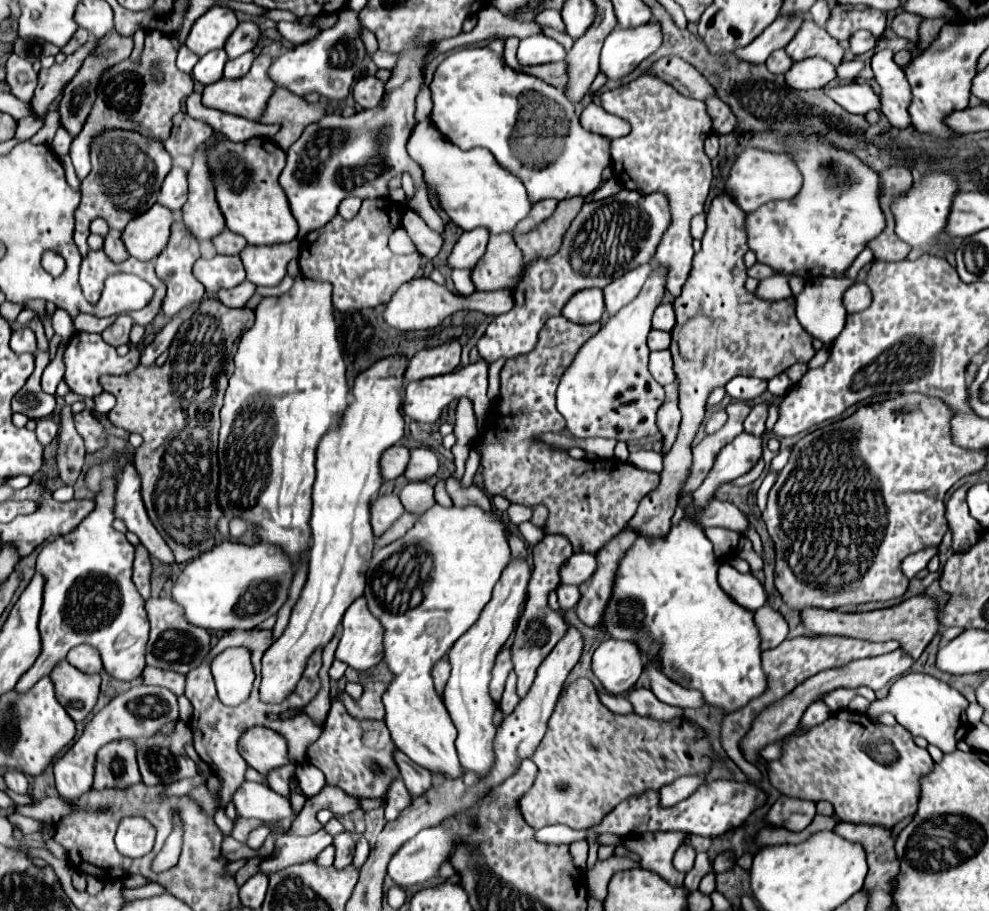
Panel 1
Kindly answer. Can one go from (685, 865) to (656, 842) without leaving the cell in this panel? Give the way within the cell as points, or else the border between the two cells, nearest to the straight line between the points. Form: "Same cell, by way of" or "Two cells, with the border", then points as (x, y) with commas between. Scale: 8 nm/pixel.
Two cells, with the border (686, 874), (677, 871), (677, 869), (673, 867), (673, 857), (675, 856), (677, 849), (681, 845), (687, 843)

